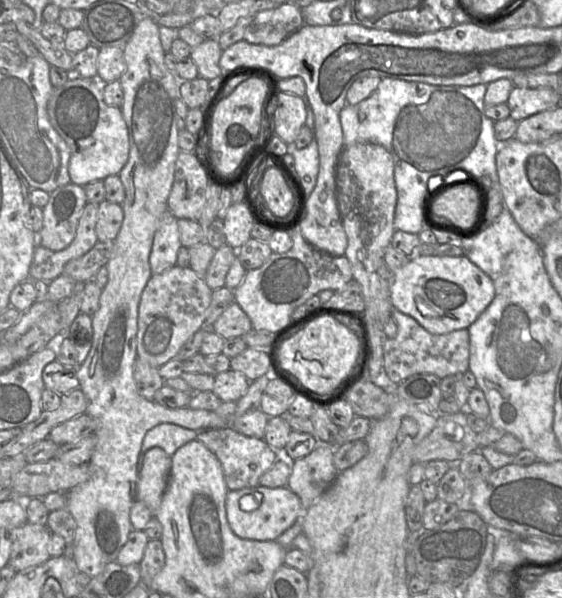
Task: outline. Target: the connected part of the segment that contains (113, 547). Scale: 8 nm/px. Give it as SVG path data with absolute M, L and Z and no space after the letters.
M144 18L135 27L132 36L123 48L126 70L118 80L123 90L121 112L129 134L129 158L118 174L124 186L125 199L121 204L124 219L114 239L114 250L105 265L108 281L102 289L99 308L92 316L93 338L91 349L85 361L77 367L79 389L87 399L86 414L96 422L94 436L96 445L89 460L89 478L68 491L67 510L76 522L73 541L73 560L80 572L95 577L116 558L133 530L130 509L137 500L137 462L142 442L147 431L161 423L172 423L194 431L231 426L231 418L224 418L215 411L196 410L189 407L167 408L153 400L143 398L137 392L133 367L137 358L136 335L138 306L141 294L152 276L149 256L159 222L168 210L167 200L172 189L175 163L180 153L178 145L176 99L179 96L180 80L165 64L160 26L151 18Z

